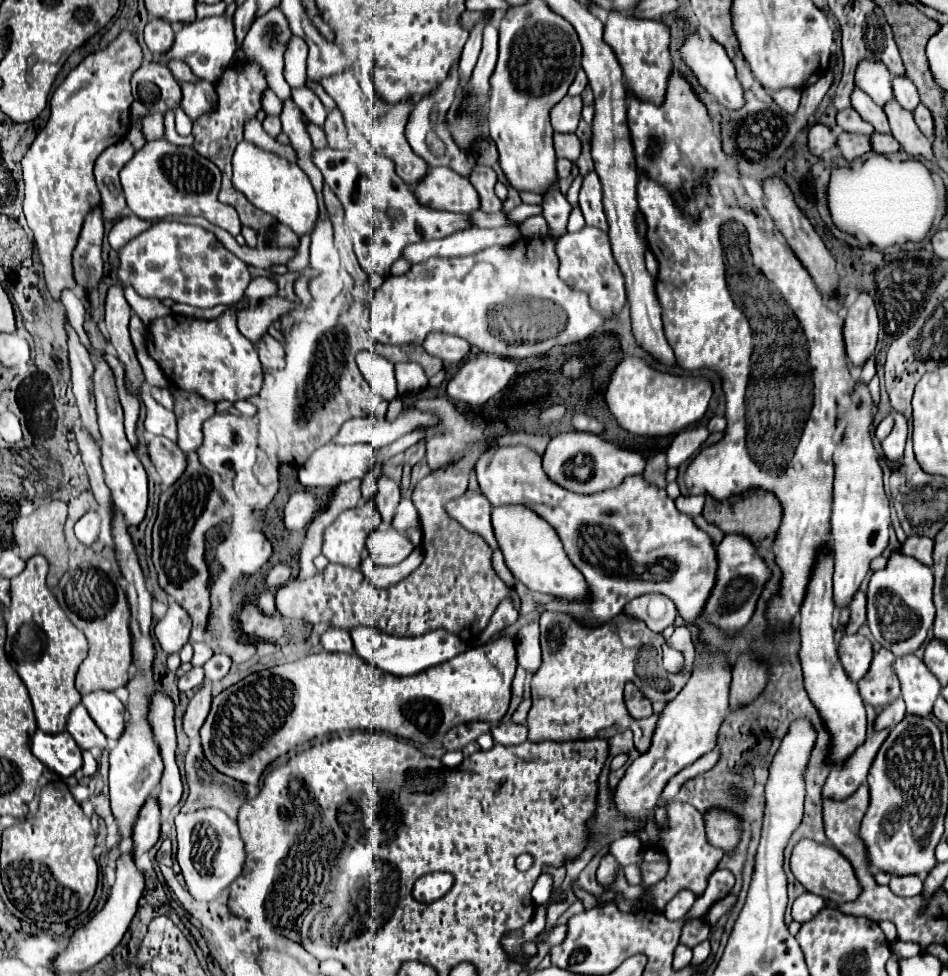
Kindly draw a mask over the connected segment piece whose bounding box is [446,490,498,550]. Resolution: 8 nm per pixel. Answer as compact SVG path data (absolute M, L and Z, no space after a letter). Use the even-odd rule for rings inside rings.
M468 490L458 500L452 500L446 504L448 514L458 520L466 530L480 534L492 550L498 548L498 542L494 538L494 530L490 524L490 512L492 504L476 490Z

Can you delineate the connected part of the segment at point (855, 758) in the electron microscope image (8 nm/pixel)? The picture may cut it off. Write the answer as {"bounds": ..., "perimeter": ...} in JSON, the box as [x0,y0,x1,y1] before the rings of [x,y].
{"bounds":[824,728,892,800],"perimeter":[[[884,728],[878,732],[872,732],[860,748],[844,762],[834,766],[830,772],[826,784],[824,784],[824,798],[834,798],[834,800],[844,800],[846,796],[854,794],[860,784],[864,784],[864,778],[868,774],[868,768],[878,754],[882,742],[888,738],[892,728]]]}

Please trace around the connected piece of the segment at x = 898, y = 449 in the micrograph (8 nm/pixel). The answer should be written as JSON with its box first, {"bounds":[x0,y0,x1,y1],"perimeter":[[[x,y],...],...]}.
{"bounds":[882,412,908,460],"perimeter":[[[900,412],[894,414],[894,420],[896,420],[894,430],[890,432],[890,436],[886,440],[882,440],[882,450],[884,450],[886,458],[900,460],[900,456],[904,454],[904,444],[906,444],[906,436],[908,436],[908,420]]]}

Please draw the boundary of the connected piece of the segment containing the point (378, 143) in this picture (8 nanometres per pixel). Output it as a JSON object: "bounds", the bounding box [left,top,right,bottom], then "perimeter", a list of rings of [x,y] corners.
{"bounds":[320,68,428,184],"perimeter":[[[352,68],[344,70],[342,74],[322,78],[320,84],[332,96],[338,110],[342,112],[344,124],[346,124],[346,130],[348,130],[348,138],[354,142],[361,154],[374,158],[378,158],[378,156],[390,158],[396,166],[396,174],[400,178],[404,178],[406,184],[416,184],[418,180],[424,178],[424,174],[428,172],[428,166],[422,158],[418,158],[410,150],[410,146],[404,138],[404,128],[406,128],[412,106],[408,106],[408,104],[388,104],[380,96],[376,96],[376,92],[366,92],[360,86]]]}

